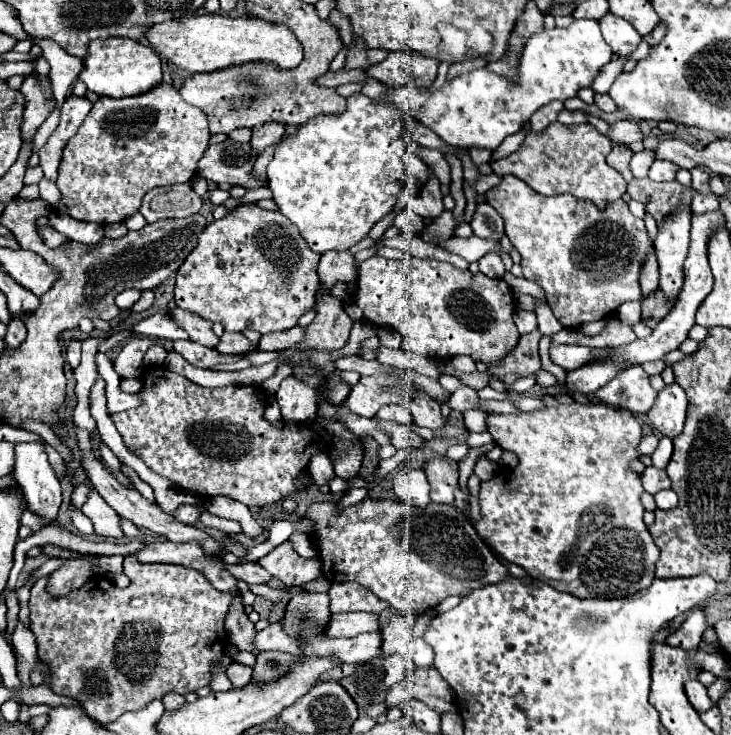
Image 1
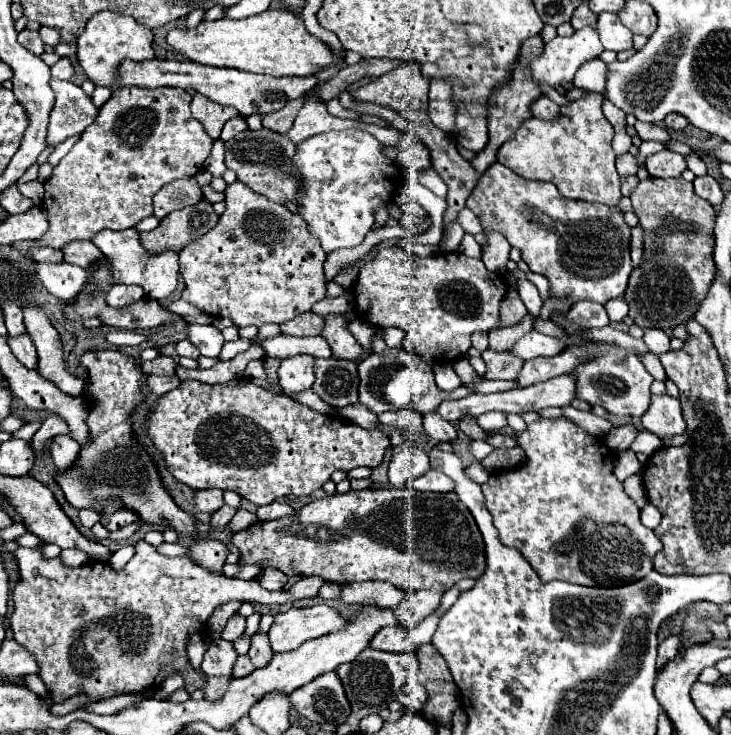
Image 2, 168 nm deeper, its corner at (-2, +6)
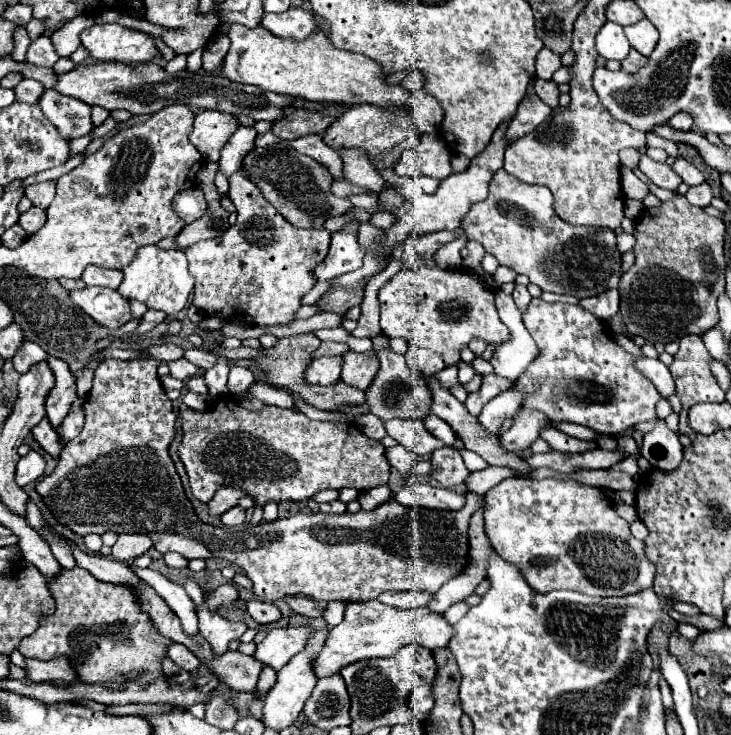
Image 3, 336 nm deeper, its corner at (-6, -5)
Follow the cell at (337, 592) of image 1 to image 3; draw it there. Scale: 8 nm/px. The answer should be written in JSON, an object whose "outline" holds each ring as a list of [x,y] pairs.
{"outline":[[[384,592],[378,596],[380,602],[392,606],[392,608],[400,608],[400,610],[412,610],[418,606],[426,606],[432,600],[430,592]]]}

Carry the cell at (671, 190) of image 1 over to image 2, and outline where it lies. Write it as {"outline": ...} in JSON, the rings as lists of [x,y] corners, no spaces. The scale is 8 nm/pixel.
{"outline":[[[648,177],[638,183],[630,199],[638,225],[644,229],[644,255],[640,267],[634,267],[630,273],[624,301],[630,307],[628,315],[634,319],[634,325],[666,331],[694,317],[714,281],[714,207],[700,199],[692,183],[682,177]]]}

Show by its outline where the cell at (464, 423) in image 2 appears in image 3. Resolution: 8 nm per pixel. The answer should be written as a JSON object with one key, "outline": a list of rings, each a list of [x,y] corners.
{"outline":[[[428,376],[428,382],[430,382],[430,388],[432,388],[432,398],[434,398],[434,400],[432,400],[432,412],[434,412],[436,416],[440,416],[442,420],[446,420],[446,422],[454,428],[456,436],[460,436],[460,440],[464,442],[464,446],[466,446],[468,450],[480,454],[480,456],[482,456],[488,464],[492,464],[492,466],[508,466],[508,468],[514,468],[516,472],[520,472],[520,474],[524,474],[524,476],[532,470],[520,456],[516,456],[516,454],[504,450],[504,448],[500,446],[498,436],[488,434],[486,428],[480,426],[478,418],[472,416],[472,414],[466,410],[466,406],[464,406],[462,402],[458,402],[448,390],[444,390],[436,378],[430,378],[430,376]]]}

